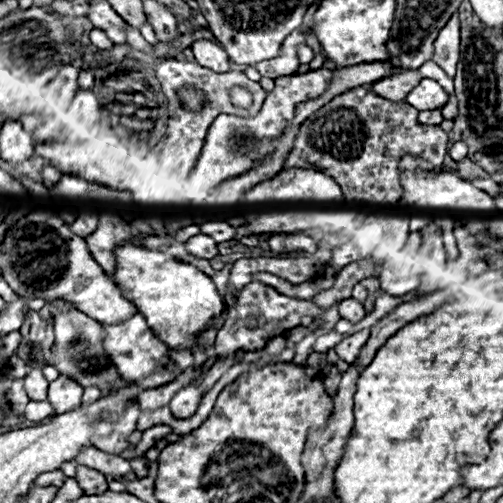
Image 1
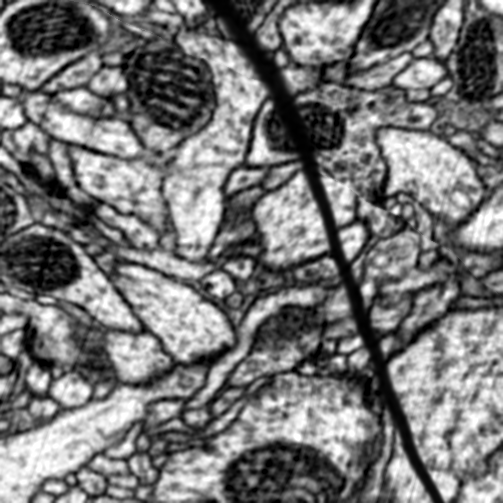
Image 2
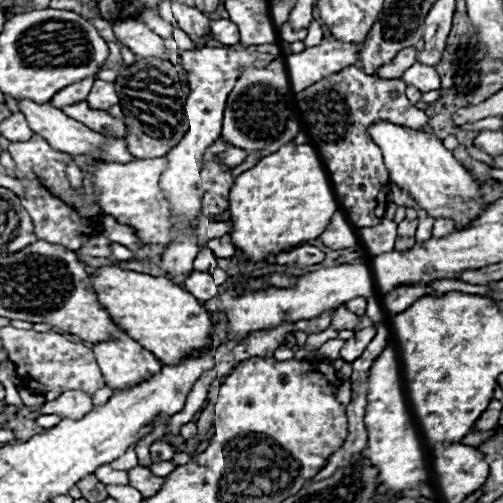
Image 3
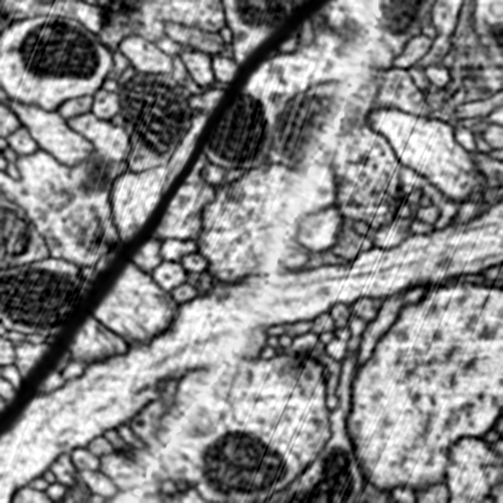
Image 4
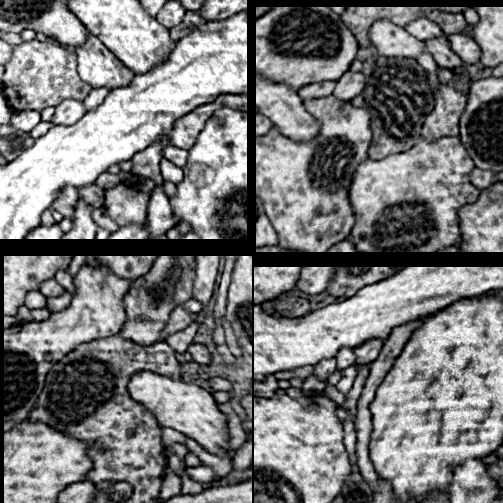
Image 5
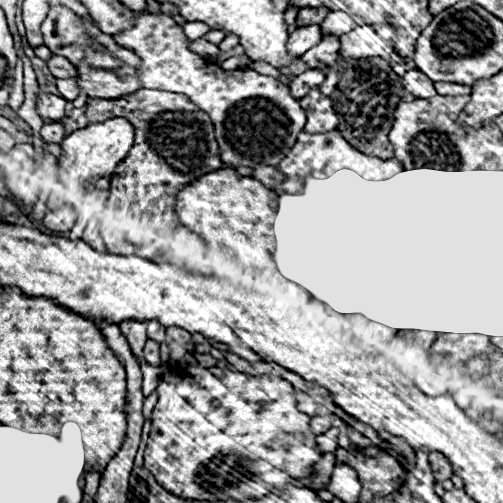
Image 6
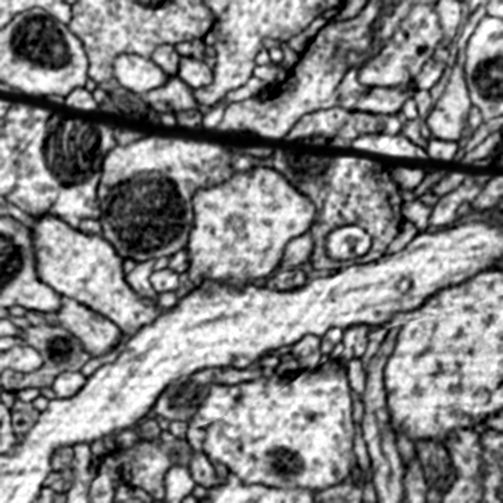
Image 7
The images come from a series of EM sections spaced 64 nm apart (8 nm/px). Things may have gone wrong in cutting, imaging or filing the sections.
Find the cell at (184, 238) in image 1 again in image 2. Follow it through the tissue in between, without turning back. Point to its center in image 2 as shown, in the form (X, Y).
(166, 263)

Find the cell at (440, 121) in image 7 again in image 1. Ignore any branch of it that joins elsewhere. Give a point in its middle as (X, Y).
(428, 95)

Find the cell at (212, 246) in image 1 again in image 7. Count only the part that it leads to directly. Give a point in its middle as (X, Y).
(164, 280)

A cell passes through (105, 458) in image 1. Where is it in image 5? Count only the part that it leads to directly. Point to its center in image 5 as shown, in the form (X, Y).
(92, 195)

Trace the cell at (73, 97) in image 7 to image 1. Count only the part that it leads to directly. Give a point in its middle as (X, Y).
(84, 105)

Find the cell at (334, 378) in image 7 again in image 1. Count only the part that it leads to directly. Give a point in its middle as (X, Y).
(245, 465)

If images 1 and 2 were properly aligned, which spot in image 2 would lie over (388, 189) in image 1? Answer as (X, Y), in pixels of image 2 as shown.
(375, 163)

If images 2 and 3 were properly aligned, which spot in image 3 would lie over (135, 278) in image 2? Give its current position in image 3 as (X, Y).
(125, 288)

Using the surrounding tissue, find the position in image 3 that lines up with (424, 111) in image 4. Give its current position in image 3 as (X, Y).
(412, 119)

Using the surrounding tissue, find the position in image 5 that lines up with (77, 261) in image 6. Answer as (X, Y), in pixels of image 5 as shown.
(429, 272)

